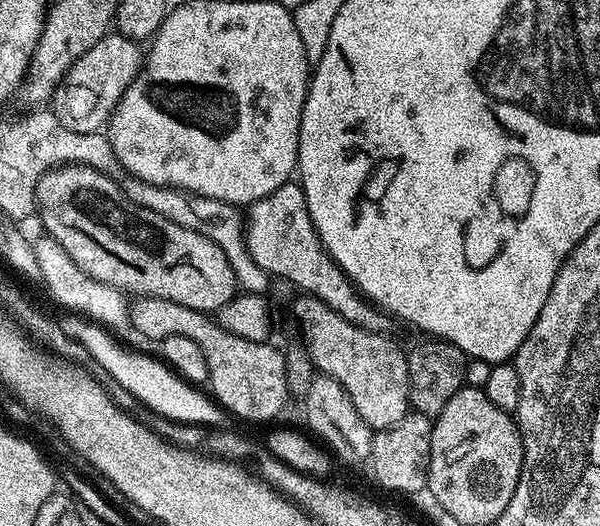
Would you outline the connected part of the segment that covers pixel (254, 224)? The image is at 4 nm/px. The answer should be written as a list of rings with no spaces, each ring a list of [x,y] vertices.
[[[298,182],[281,185],[273,189],[269,197],[261,197],[250,204],[245,211],[245,234],[253,261],[257,261],[257,265],[261,265],[261,269],[265,269],[268,275],[300,287],[300,292],[321,300],[329,305],[329,309],[345,317],[345,321],[361,329],[390,332],[392,320],[360,295],[350,277],[336,265],[331,254],[323,247],[321,237],[309,217],[307,198]]]

